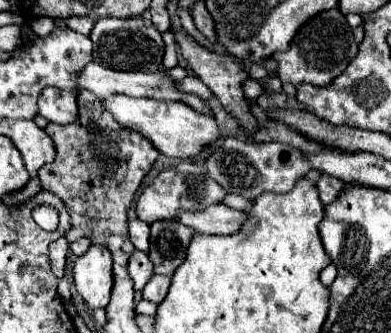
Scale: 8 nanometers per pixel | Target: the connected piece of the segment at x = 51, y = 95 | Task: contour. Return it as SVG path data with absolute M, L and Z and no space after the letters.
M46 87L38 97L38 113L50 123L66 125L76 121L78 117L76 93L56 87Z

